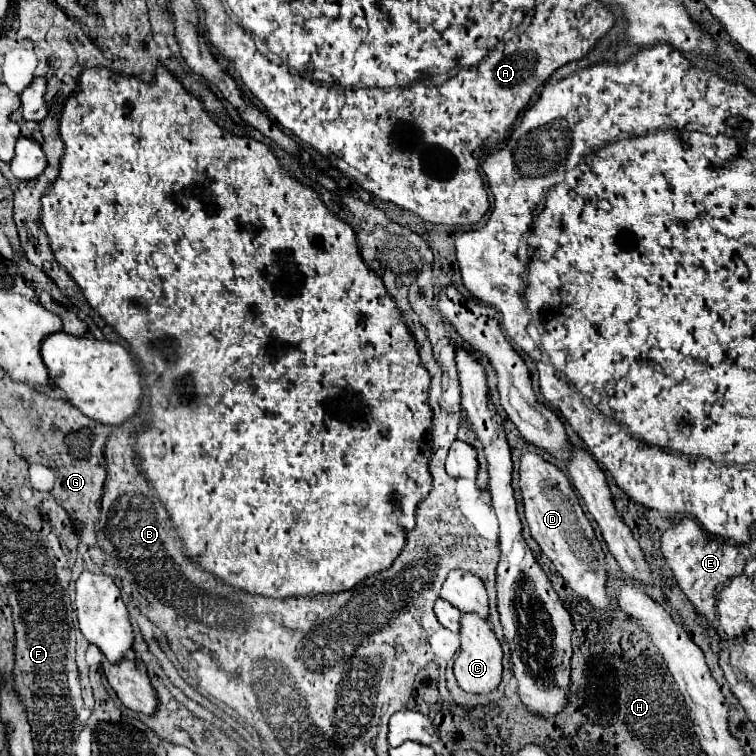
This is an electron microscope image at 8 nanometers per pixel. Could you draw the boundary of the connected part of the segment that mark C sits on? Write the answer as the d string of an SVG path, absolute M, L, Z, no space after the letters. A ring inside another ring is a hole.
M463 613L459 637L461 637L461 651L453 665L459 687L467 693L481 693L481 695L491 693L501 681L501 659L503 659L503 649L491 629L491 623L475 613Z

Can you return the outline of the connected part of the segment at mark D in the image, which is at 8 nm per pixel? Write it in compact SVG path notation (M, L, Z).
M525 453L519 459L519 489L525 505L525 519L531 529L531 537L537 541L541 551L553 561L557 573L569 583L569 587L593 603L595 609L607 611L609 597L605 591L607 565L605 553L595 537L591 523L587 521L579 497L571 487L567 475L547 463L537 453Z

